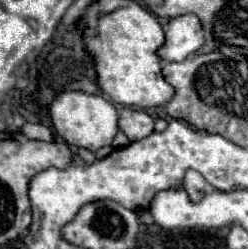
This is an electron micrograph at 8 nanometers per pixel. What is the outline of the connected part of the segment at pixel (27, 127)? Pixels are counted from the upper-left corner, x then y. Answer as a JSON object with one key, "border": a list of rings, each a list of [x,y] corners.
{"border":[[[25,123],[20,132],[30,139],[49,141],[49,143],[55,141],[53,131],[47,125],[41,125],[41,123]]]}

